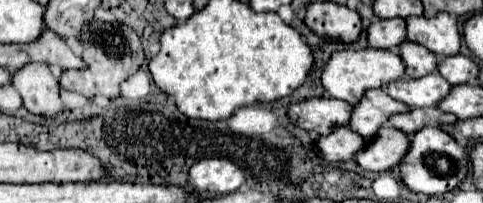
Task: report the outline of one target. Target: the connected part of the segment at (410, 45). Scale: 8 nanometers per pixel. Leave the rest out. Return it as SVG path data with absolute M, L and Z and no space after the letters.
M410 40L402 42L402 46L398 46L398 50L400 50L400 56L406 64L406 76L408 78L422 78L422 76L436 70L438 60L430 50L422 48Z

